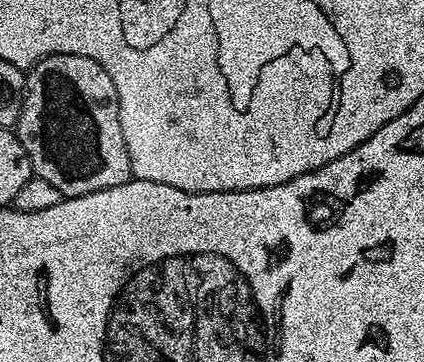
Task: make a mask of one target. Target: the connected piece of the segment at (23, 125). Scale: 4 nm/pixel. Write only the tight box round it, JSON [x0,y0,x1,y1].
[16,54,132,198]

